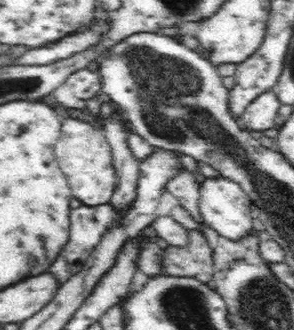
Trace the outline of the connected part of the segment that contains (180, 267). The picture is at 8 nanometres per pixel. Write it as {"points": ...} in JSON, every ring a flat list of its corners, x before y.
{"points":[[199,231,187,232,187,244,162,250,161,272,167,276,187,276,210,284,214,260,207,239]]}

